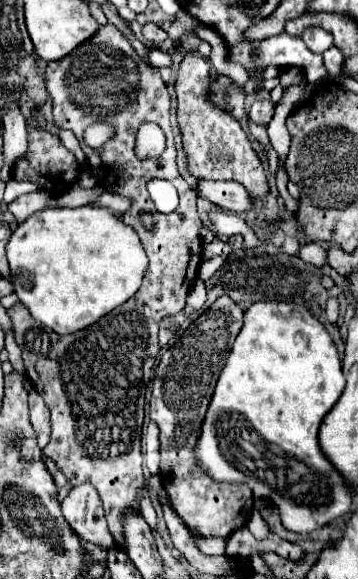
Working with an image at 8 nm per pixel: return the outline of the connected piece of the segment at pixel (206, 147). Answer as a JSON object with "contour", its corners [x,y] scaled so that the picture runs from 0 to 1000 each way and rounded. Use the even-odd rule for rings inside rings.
{"contour":[[[525,90],[497,117],[492,169],[497,169],[497,218],[508,228],[508,252],[525,276],[525,297],[542,307],[654,311],[670,314],[693,335],[737,342],[749,335],[749,311],[726,269],[709,263],[687,228],[626,187],[587,173],[587,107],[553,93]]]}

